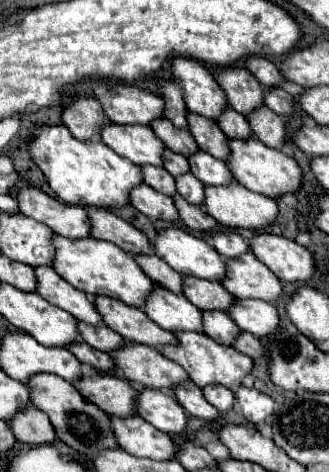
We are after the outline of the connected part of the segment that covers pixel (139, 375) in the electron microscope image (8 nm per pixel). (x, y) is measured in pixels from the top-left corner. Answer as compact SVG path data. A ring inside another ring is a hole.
M125 343L121 349L111 353L111 359L115 367L121 369L125 379L137 381L151 389L171 389L171 385L187 379L179 365L159 355L155 347L141 343Z

